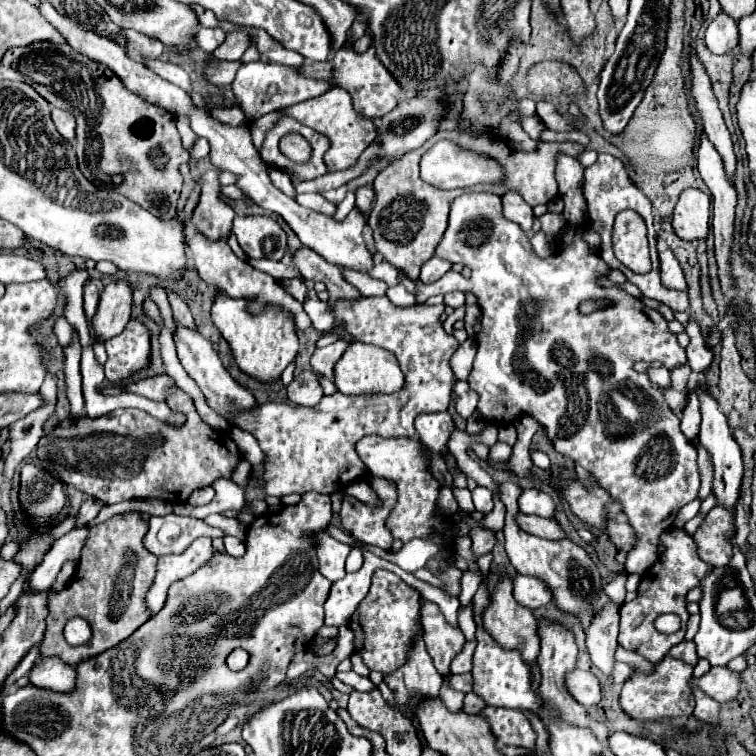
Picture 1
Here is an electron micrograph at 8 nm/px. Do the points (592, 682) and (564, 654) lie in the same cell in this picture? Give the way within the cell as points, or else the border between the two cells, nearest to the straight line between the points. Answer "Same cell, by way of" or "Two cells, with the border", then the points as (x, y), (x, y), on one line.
Two cells, with the border (577, 668), (565, 674), (565, 684), (570, 695), (580, 705), (589, 710)

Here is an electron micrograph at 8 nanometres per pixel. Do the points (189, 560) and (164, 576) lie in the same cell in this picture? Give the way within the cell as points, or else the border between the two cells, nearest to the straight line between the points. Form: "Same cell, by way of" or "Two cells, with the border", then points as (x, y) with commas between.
Same cell, by way of (176, 567)

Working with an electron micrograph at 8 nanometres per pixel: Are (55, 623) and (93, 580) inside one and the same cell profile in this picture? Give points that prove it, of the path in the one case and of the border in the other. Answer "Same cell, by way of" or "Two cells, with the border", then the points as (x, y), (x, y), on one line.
Same cell, by way of (100, 593)

